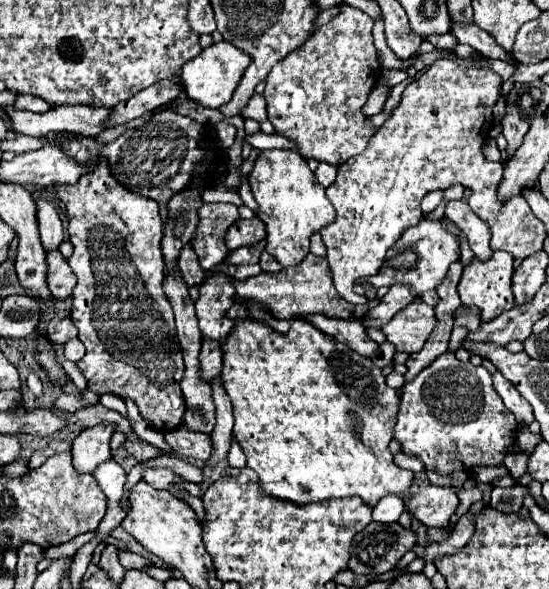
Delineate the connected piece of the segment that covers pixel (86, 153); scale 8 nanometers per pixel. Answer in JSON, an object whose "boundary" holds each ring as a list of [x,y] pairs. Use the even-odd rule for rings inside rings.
{"boundary":[[[46,133],[40,137],[44,145],[58,145],[66,155],[70,155],[76,163],[94,163],[92,173],[84,173],[76,185],[54,185],[56,195],[66,205],[66,213],[70,219],[68,233],[74,245],[74,253],[68,259],[72,271],[78,277],[78,283],[72,293],[72,319],[78,327],[78,337],[86,347],[86,355],[76,363],[80,373],[86,377],[90,391],[96,395],[112,393],[122,399],[132,399],[144,417],[144,421],[156,431],[172,431],[182,423],[182,391],[180,381],[184,375],[184,359],[178,347],[178,337],[174,331],[174,315],[172,307],[162,291],[162,275],[164,275],[164,257],[160,251],[162,241],[162,217],[160,207],[154,199],[132,193],[124,185],[120,185],[106,161],[102,157],[102,147],[96,137],[84,137],[76,133]],[[108,349],[120,349],[120,359],[114,357]]]}

